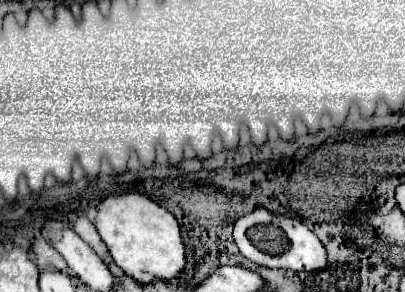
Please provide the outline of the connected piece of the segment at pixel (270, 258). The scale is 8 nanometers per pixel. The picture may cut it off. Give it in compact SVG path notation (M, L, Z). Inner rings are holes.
M257 208L255 212L239 218L233 230L235 244L239 252L249 258L251 262L265 266L265 268L283 268L293 272L313 272L327 266L327 250L301 220L277 216L267 212L265 208Z

